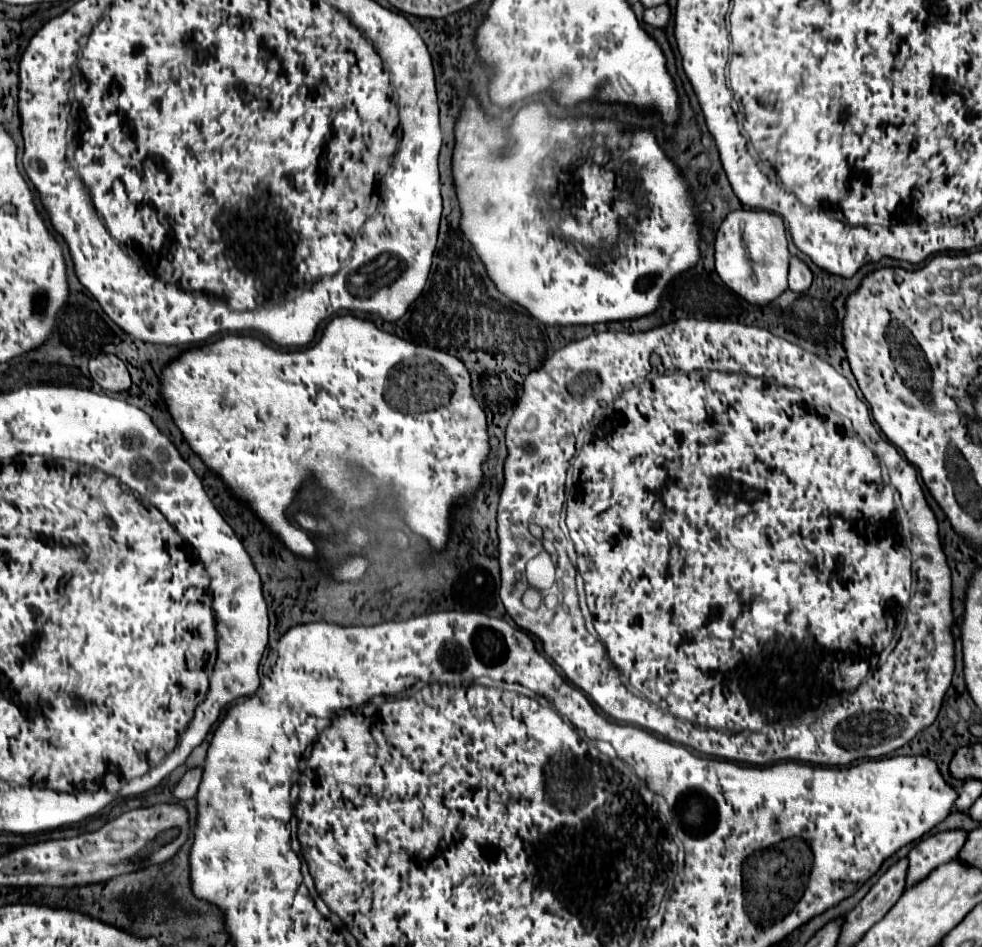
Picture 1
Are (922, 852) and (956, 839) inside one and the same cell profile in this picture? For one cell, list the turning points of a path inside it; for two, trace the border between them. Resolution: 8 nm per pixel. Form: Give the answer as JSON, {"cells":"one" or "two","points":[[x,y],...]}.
{"cells":"one","points":[[940,847]]}

